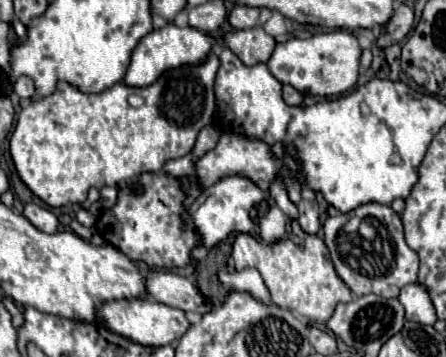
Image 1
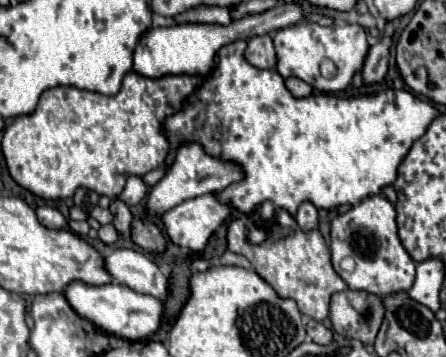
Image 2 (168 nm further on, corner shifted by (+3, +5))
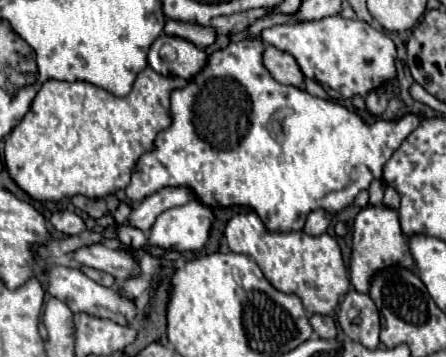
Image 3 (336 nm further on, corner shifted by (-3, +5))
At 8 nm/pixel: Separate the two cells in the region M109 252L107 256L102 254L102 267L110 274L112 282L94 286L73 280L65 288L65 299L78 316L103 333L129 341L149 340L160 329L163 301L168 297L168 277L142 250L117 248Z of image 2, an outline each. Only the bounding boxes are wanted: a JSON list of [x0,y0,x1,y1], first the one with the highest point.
[[102,248,169,301],[65,280,163,341]]

